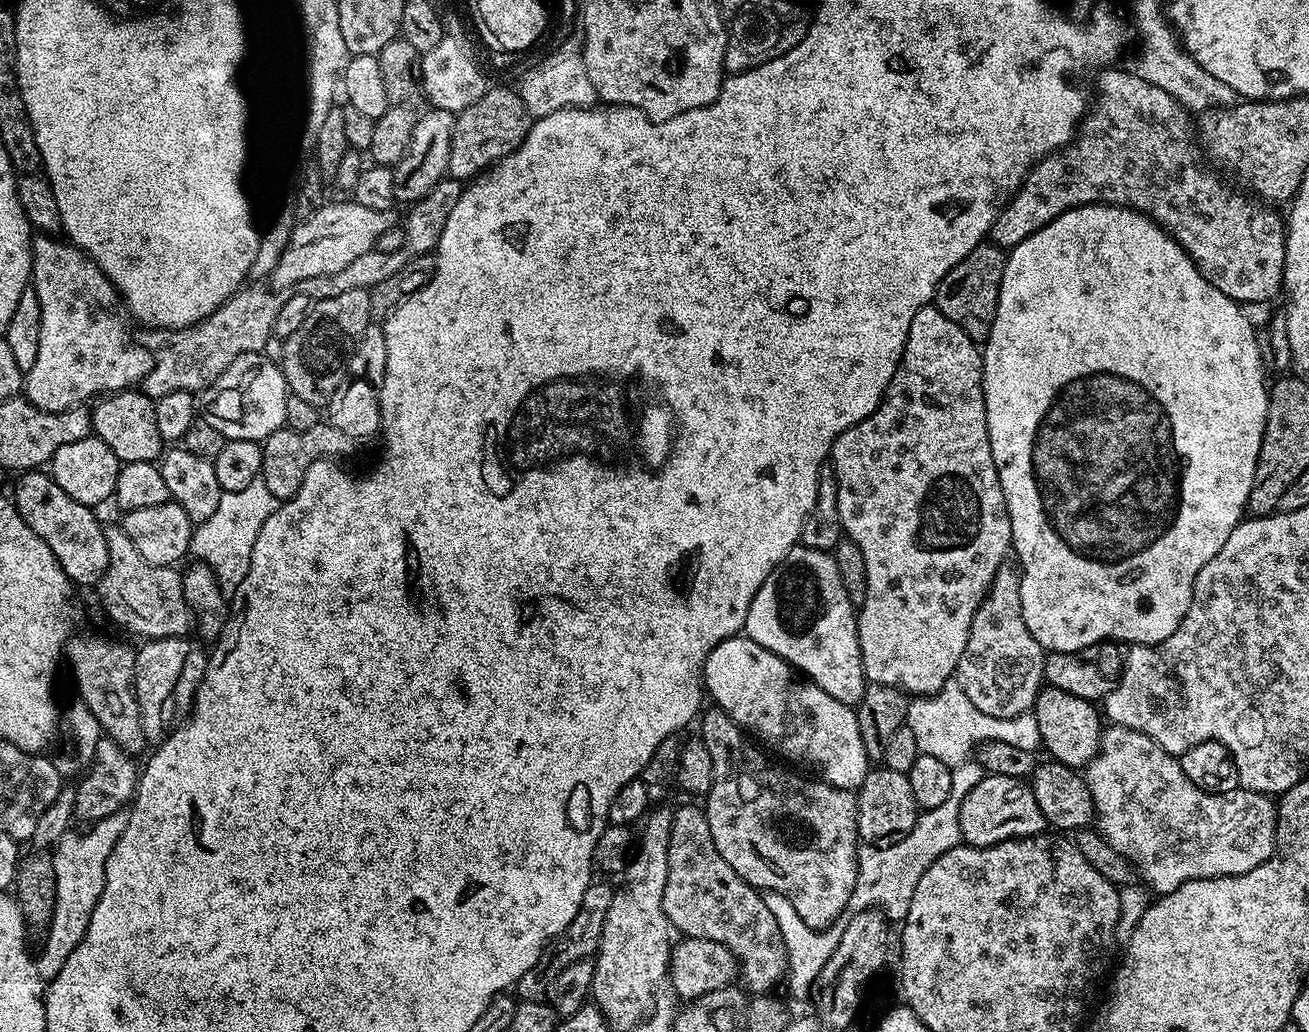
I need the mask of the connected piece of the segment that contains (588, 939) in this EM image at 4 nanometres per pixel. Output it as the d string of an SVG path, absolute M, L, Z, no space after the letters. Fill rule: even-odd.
M599 882L588 885L586 894L582 894L582 906L578 906L578 914L574 914L570 926L566 926L566 930L544 949L538 962L534 966L530 966L530 970L526 970L526 974L522 974L520 981L514 985L515 995L521 1001L543 1001L550 990L550 982L554 982L554 978L558 978L558 974L562 974L562 970L566 970L566 966L579 960L589 959L595 953L600 946L602 926L606 922L606 910L610 910L613 891L613 885L599 884Z

